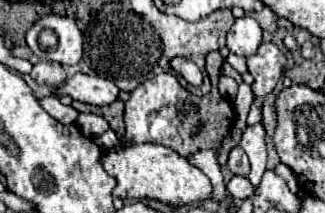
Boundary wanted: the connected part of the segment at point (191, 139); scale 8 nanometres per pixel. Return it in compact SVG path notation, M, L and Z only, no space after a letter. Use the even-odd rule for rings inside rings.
M210 51L206 57L206 71L212 81L212 91L198 97L188 93L178 79L172 73L160 73L142 85L138 85L132 93L130 99L126 101L126 111L124 111L124 121L126 121L126 135L130 143L160 143L166 147L172 147L180 155L190 155L198 149L208 149L208 147L220 147L222 137L230 131L232 121L234 121L234 109L218 93L218 77L220 77L220 65L224 63L224 57L218 51ZM202 121L204 127L196 131L196 123Z

